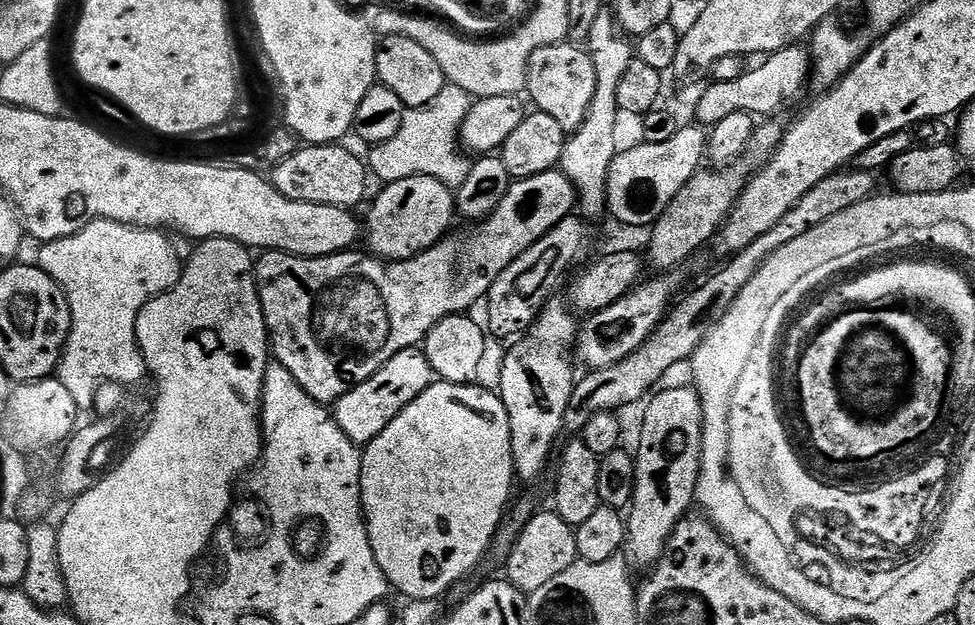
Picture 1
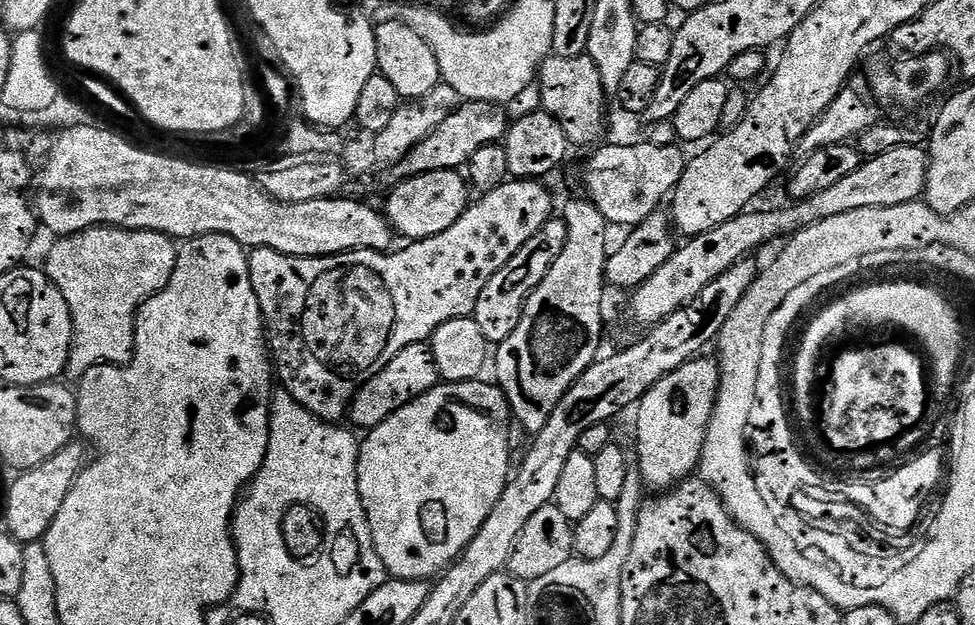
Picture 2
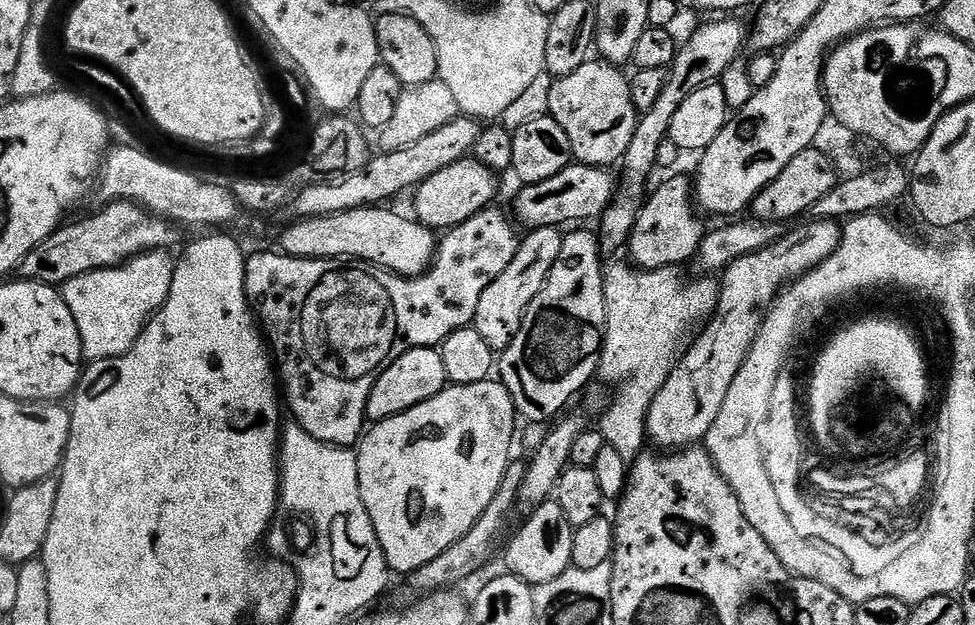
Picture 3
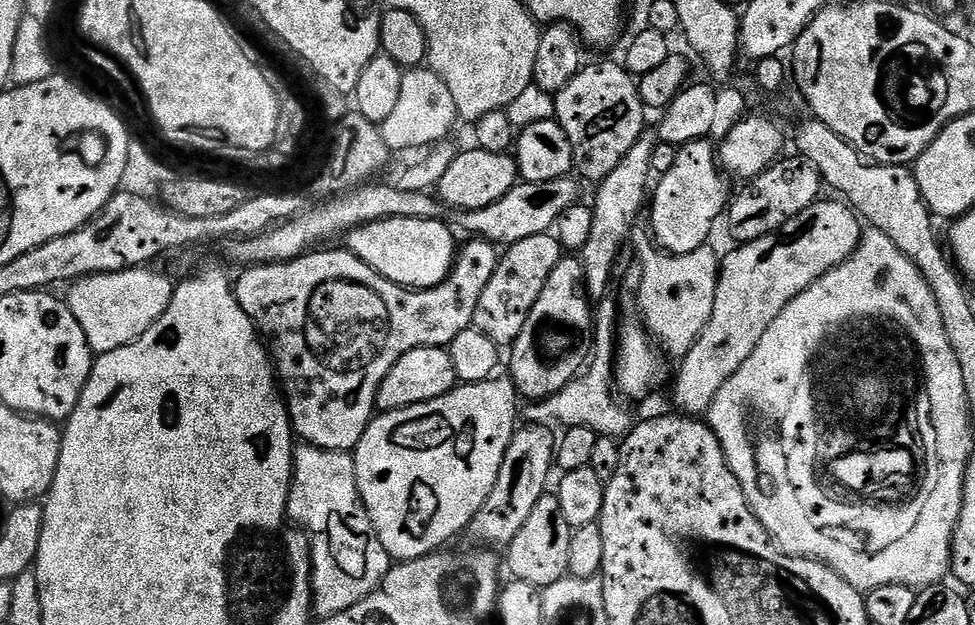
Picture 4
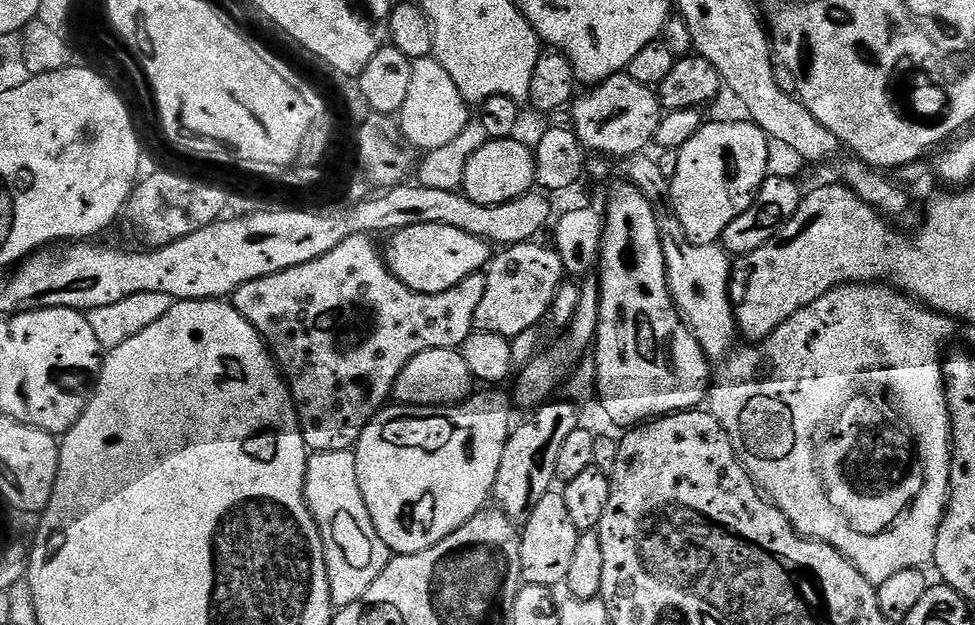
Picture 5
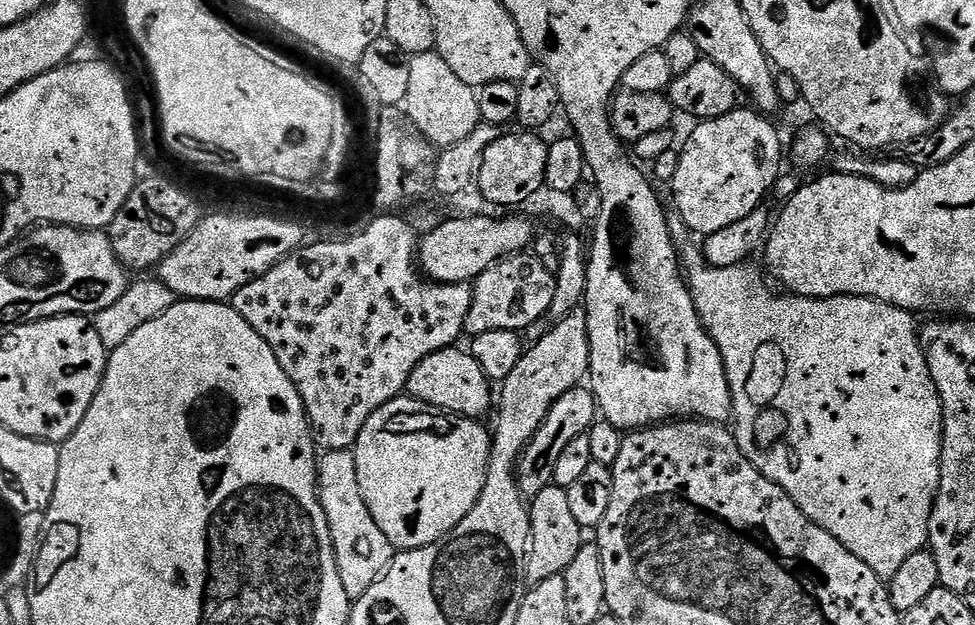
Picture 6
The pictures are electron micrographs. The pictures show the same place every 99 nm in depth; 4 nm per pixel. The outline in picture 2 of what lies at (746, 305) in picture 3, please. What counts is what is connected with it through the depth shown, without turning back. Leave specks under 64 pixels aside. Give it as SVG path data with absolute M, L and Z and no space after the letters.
M704 359L688 360L678 370L666 374L639 402L638 422L634 433L637 454L635 457L640 463L641 476L649 489L671 490L699 469L708 424L715 410L716 396L719 394L721 376L721 365L715 359Z

